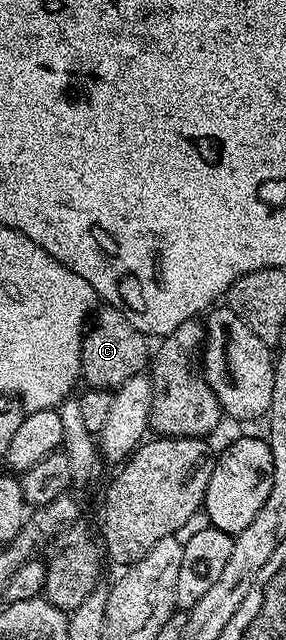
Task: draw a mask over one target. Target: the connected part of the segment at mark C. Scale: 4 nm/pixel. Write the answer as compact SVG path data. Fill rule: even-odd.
M108 305L102 308L92 316L94 327L90 326L81 336L80 378L86 379L89 382L86 384L93 389L116 389L123 381L142 374L150 366L151 343L143 332L130 325L124 311Z

